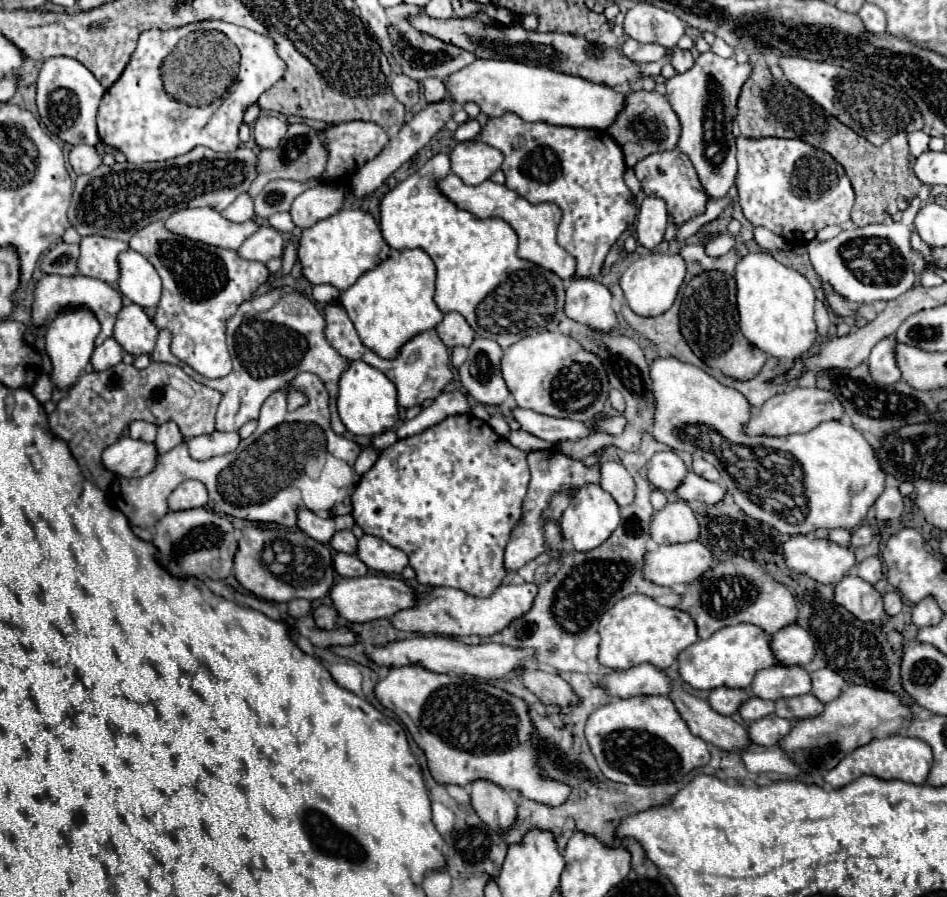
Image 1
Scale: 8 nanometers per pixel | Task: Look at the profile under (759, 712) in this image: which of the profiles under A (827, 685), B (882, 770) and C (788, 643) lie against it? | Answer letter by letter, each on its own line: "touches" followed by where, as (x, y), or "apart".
A: apart
B: apart
C: apart

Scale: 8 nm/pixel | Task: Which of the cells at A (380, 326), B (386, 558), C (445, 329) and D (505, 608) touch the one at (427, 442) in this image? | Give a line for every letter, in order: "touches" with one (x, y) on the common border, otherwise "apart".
A: apart
B: touches (390, 545)
C: apart
D: touches (469, 593)

